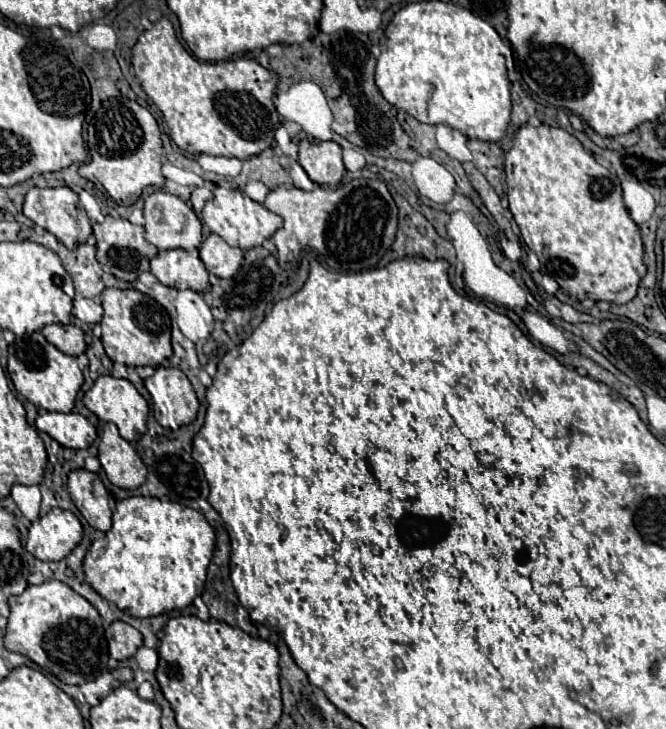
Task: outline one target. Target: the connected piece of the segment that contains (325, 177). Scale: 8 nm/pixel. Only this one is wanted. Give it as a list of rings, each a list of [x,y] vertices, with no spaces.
[[[302,139],[298,163],[308,173],[308,177],[322,187],[336,187],[346,173],[342,163],[342,147],[334,141],[316,143]]]

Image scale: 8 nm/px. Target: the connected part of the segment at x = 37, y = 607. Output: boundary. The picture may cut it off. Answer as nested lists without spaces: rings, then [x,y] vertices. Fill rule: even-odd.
[[[44,581],[42,585],[28,585],[22,595],[8,599],[10,617],[4,633],[4,647],[8,651],[20,653],[32,659],[50,675],[56,675],[62,683],[82,685],[86,681],[94,681],[102,671],[108,669],[108,643],[102,629],[100,613],[76,591],[72,591],[66,583],[60,581]]]

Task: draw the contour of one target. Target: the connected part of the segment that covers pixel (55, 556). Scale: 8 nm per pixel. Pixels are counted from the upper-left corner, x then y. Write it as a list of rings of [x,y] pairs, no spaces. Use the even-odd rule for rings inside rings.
[[[52,509],[28,529],[28,553],[40,561],[60,561],[82,541],[82,523],[72,511]]]

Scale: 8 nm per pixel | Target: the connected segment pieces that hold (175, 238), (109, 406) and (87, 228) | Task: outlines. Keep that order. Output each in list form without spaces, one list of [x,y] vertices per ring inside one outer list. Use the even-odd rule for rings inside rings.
[[[156,191],[146,197],[144,203],[144,219],[146,219],[146,239],[162,249],[198,249],[202,243],[202,223],[198,221],[196,213],[182,201],[176,199],[176,195],[168,195],[162,191]]]
[[[100,375],[92,389],[84,395],[84,405],[102,421],[116,423],[120,435],[128,439],[130,443],[138,441],[146,431],[146,419],[148,419],[148,403],[146,399],[136,391],[136,387],[128,379],[118,379],[112,375]]]
[[[32,187],[26,193],[22,213],[30,221],[34,221],[36,225],[40,225],[42,229],[50,231],[68,249],[76,249],[78,245],[82,245],[92,235],[92,225],[90,225],[88,215],[86,215],[86,211],[80,205],[78,195],[72,189],[68,189],[68,187],[54,187],[54,189]]]

